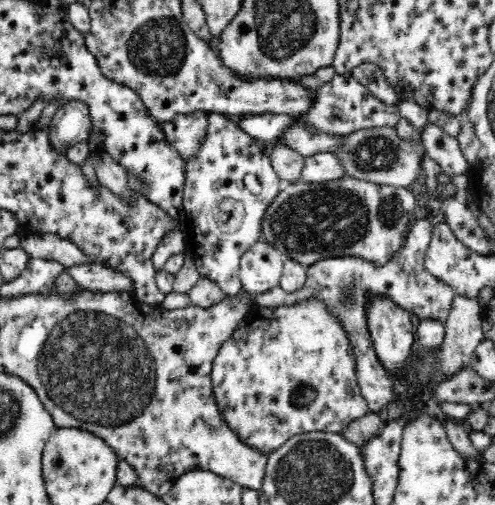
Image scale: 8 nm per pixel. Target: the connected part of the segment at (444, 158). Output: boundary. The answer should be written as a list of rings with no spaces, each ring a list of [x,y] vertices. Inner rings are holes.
[[[429,123],[421,134],[429,158],[440,164],[441,172],[447,177],[465,174],[470,168],[465,157],[462,156],[457,139],[446,135],[434,123]]]

